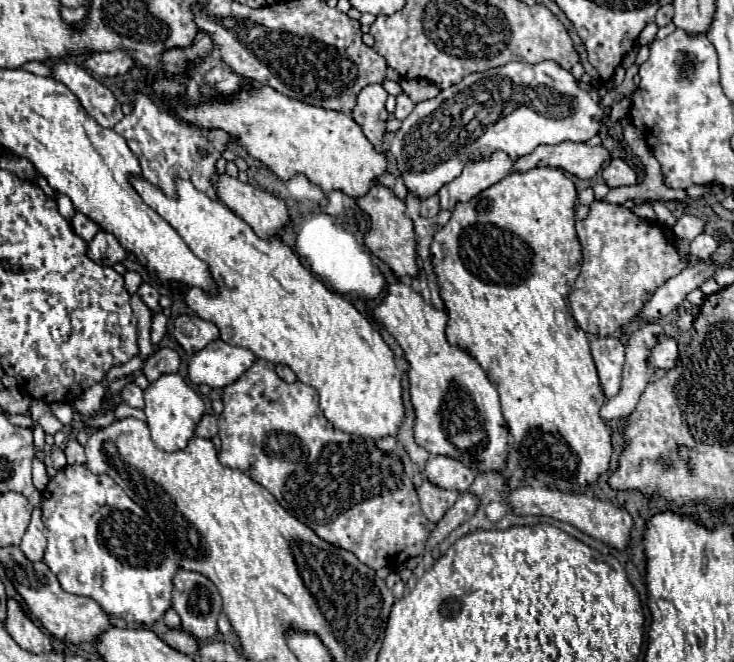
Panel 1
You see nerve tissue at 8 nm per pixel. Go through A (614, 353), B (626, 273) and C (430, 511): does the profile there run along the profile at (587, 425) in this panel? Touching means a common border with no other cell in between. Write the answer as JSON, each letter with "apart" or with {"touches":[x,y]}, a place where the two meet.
{"A":{"touches":[596,369]},"B":{"touches":[574,283]},"C":"apart"}

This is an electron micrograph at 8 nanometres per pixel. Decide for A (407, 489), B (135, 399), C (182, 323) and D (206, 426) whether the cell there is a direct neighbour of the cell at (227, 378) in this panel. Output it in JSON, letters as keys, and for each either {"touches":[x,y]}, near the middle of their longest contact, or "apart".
{"A":{"touches":[239,377]},"B":"apart","C":{"touches":[204,346]},"D":"apart"}

